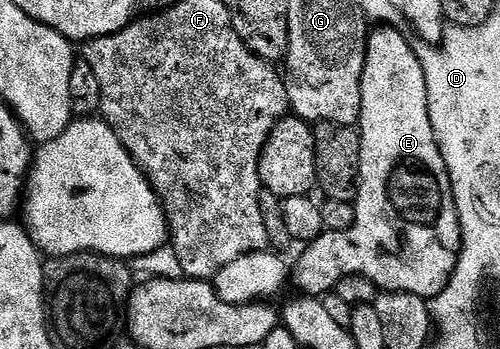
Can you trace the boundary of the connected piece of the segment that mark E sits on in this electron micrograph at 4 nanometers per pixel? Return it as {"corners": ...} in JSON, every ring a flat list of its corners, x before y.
{"corners":[[391,24,370,31,367,40,367,63,361,80,361,112,357,129,359,131,359,180,357,193,353,198,355,208,355,223,347,230,336,230,324,232,317,240,306,243,302,247,303,255,293,262,293,282,299,285,298,293,308,298,322,299,330,295,336,289,340,280,344,277,367,277,383,292,394,292,397,294,416,294,419,298,433,299,440,294,444,288,451,283,451,277,455,274,455,266,459,263,460,251,463,248,463,233,459,223,459,213,455,197,451,191,451,177,445,168,445,160,441,156,441,148,433,136,433,124,429,120,429,100,427,99,427,81,423,71,423,61,419,59,416,47,407,43,407,38,396,27]]}

